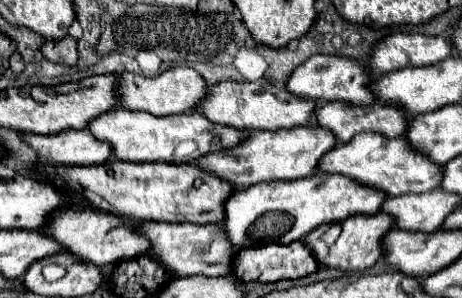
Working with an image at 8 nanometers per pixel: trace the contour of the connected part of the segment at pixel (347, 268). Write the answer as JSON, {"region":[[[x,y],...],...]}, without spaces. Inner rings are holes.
{"region":[[[378,212],[378,214],[372,214],[372,216],[352,214],[346,220],[342,220],[340,226],[342,226],[342,234],[340,234],[340,238],[336,240],[336,244],[332,248],[326,248],[326,244],[320,240],[320,236],[330,228],[330,224],[322,224],[316,230],[312,230],[306,236],[304,242],[312,250],[316,262],[320,266],[336,268],[336,270],[344,270],[344,272],[356,272],[356,270],[366,270],[366,268],[374,266],[380,260],[380,256],[384,254],[382,248],[380,248],[380,238],[392,228],[392,218],[384,212]]]}

